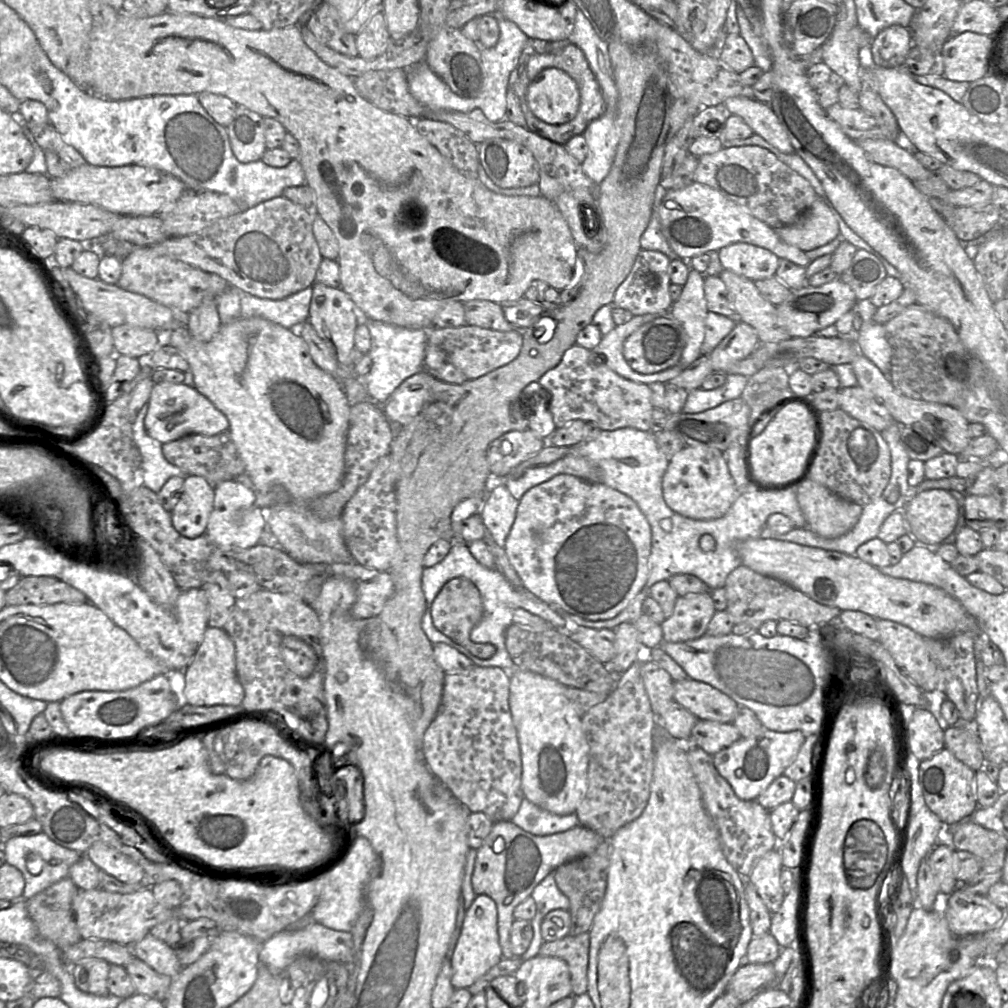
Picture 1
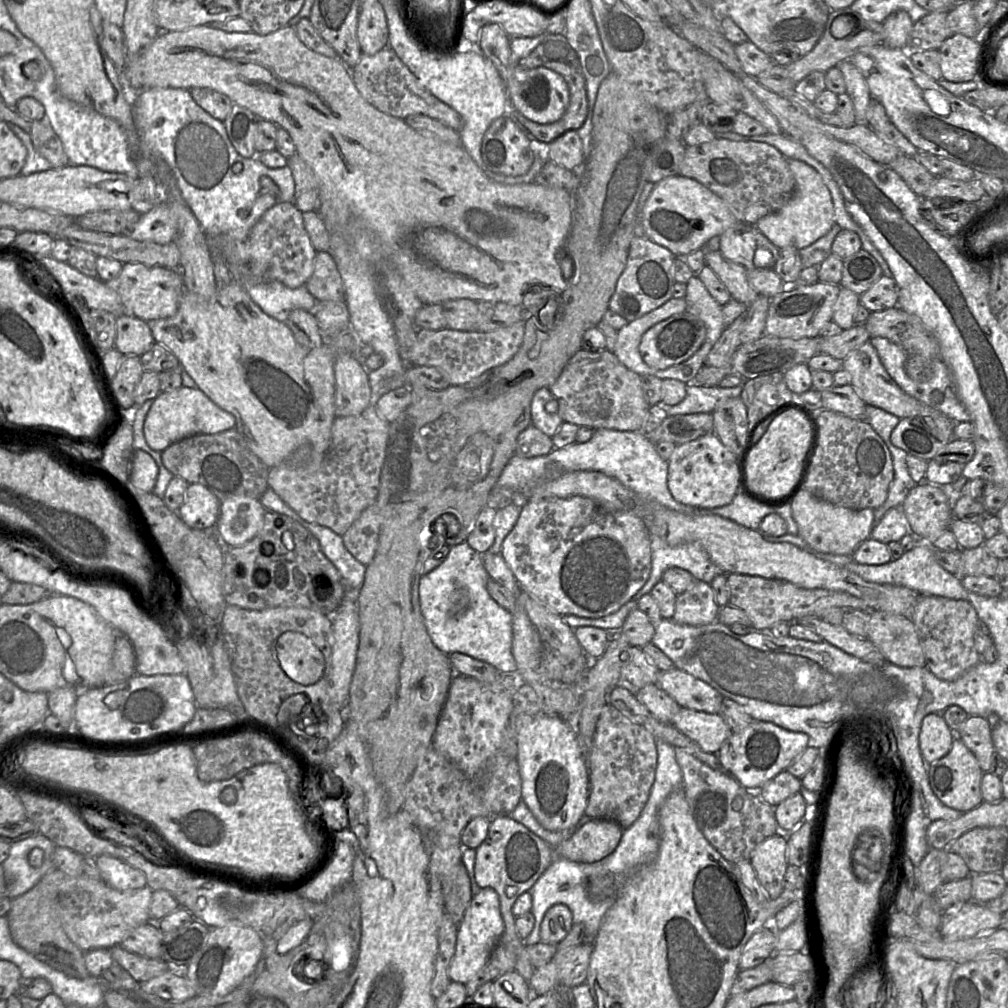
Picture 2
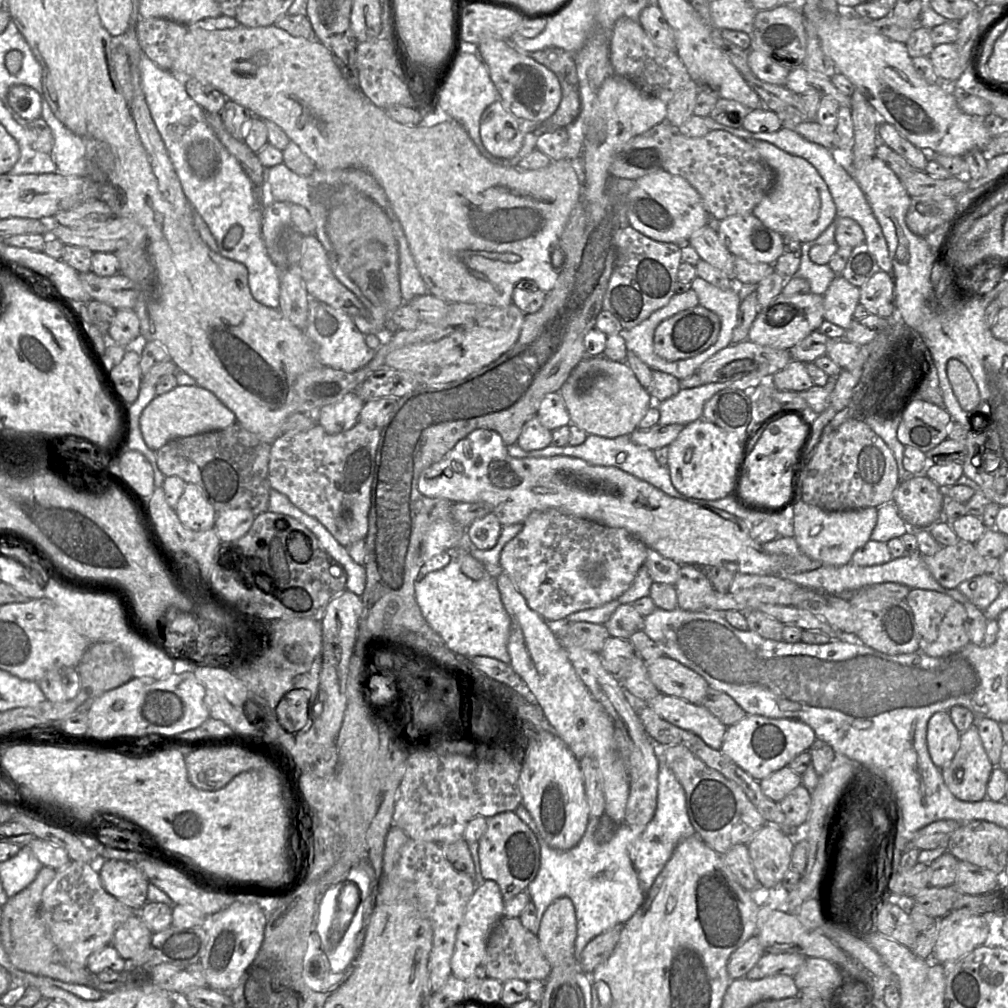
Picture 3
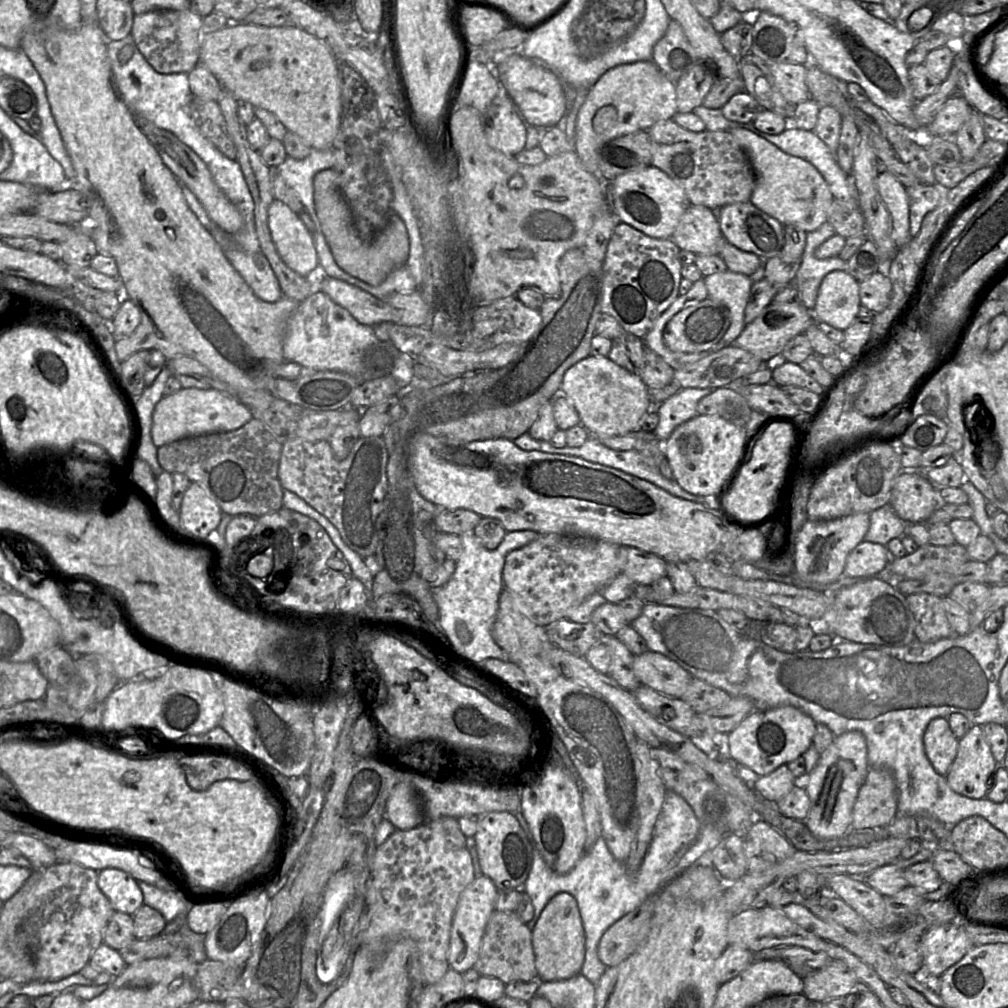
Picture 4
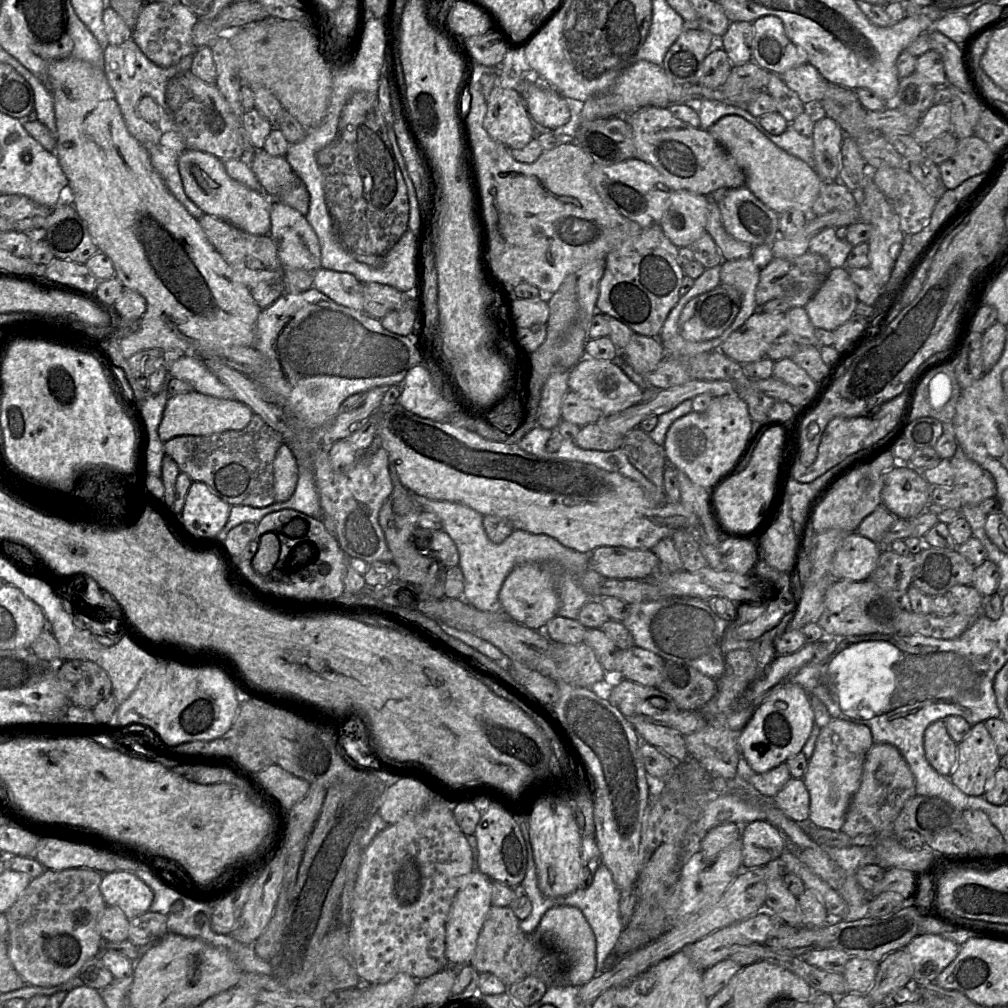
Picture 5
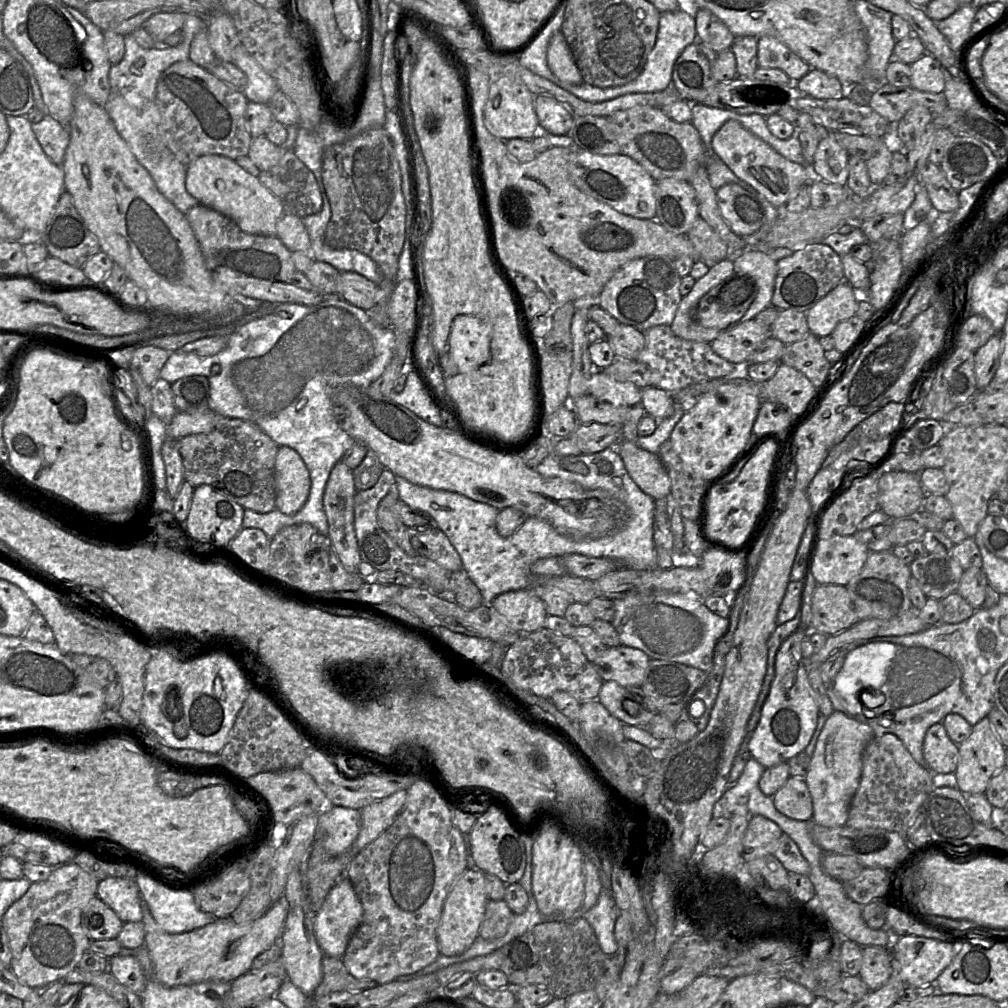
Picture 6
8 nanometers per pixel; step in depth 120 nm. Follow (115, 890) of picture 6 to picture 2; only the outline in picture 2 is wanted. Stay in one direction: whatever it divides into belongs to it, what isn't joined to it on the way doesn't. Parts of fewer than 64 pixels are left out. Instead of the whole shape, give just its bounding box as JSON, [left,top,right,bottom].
[95,855,146,891]

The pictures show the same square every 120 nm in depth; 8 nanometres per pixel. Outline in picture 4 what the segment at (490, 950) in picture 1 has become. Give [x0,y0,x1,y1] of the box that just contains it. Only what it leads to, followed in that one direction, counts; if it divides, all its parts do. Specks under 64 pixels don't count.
[448,874,498,974]

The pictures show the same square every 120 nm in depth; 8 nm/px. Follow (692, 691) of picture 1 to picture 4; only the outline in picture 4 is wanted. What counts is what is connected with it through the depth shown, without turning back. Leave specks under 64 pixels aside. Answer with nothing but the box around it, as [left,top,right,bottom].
[633,651,693,698]

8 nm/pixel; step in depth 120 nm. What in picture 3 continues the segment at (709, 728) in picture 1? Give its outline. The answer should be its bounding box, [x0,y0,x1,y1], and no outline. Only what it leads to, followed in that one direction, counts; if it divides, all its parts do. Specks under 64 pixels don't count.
[646,693,727,750]

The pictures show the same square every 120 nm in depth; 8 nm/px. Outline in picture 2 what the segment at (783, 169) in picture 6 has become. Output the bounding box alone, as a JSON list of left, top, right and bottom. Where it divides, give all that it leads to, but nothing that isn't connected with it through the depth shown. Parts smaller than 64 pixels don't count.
[756,158,836,250]

